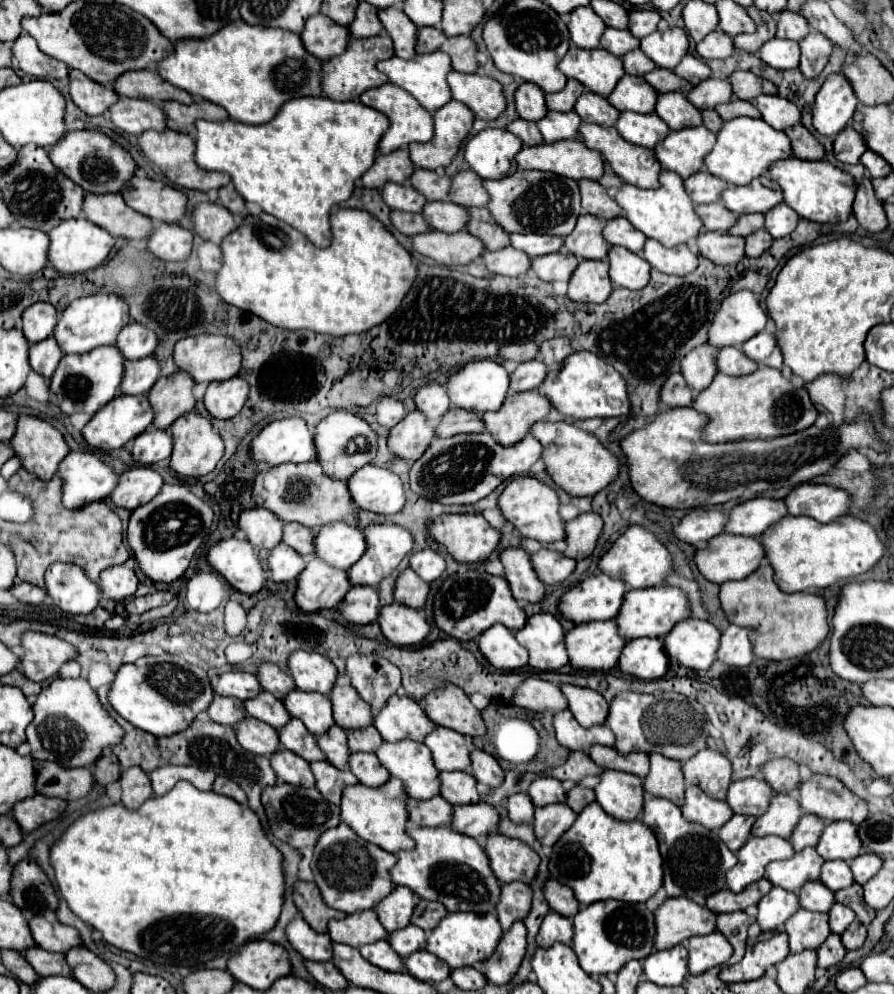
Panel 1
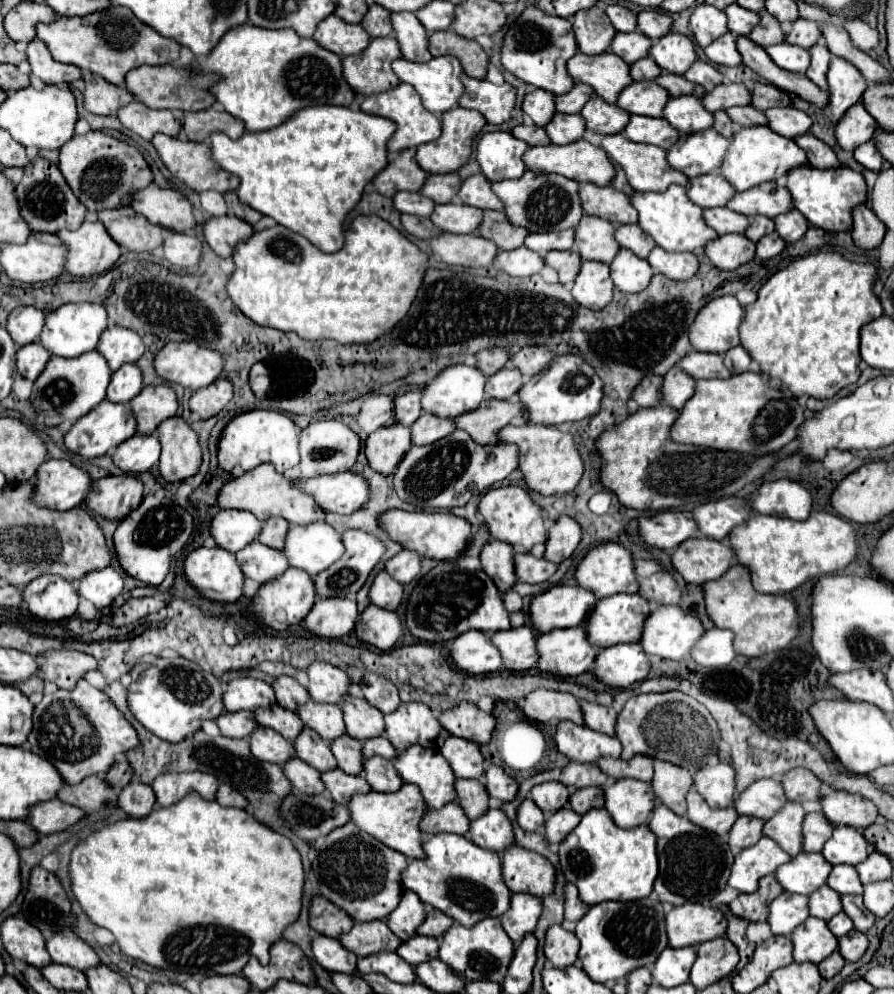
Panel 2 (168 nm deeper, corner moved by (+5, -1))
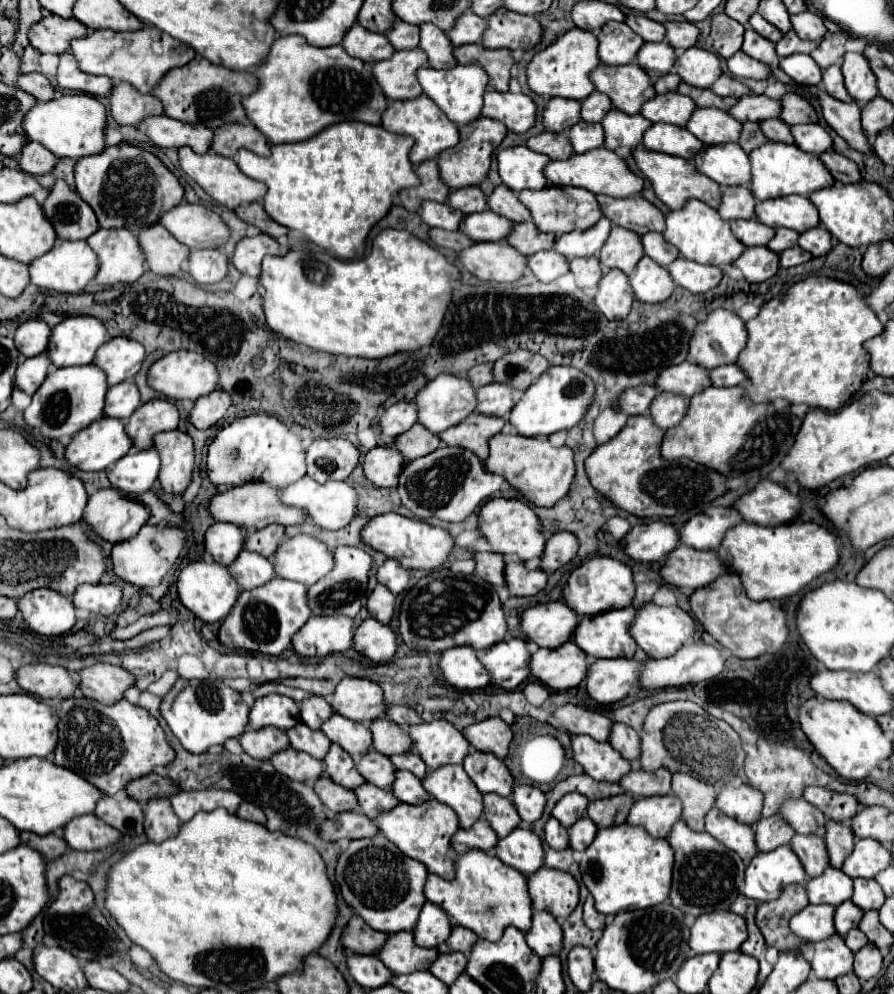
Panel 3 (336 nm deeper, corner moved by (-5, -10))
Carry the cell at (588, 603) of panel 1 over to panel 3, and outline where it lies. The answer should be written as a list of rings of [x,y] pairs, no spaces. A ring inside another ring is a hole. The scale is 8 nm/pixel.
[[[561,601],[529,607],[521,613],[521,631],[539,647],[555,649],[573,637],[579,617]]]

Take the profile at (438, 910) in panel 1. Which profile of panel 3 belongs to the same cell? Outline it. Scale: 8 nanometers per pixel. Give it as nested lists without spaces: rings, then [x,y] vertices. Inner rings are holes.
[[[453,927],[451,937],[439,945],[439,953],[453,953],[453,951],[461,951],[461,953],[469,953],[469,949],[477,943],[477,937],[473,931],[467,931],[465,927]]]

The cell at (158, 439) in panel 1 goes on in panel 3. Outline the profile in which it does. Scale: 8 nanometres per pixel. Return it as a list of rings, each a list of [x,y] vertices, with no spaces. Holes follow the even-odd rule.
[[[147,449],[147,451],[129,451],[107,471],[107,477],[111,487],[123,493],[141,495],[151,489],[153,481],[157,479],[157,473],[159,473],[159,455],[155,449]]]

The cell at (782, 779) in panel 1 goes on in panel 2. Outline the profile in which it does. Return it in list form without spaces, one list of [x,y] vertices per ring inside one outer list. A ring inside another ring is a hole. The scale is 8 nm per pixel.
[[[793,768],[789,770],[783,780],[781,786],[785,790],[787,800],[793,802],[803,802],[803,800],[819,800],[819,780],[813,772],[805,770],[805,768]]]

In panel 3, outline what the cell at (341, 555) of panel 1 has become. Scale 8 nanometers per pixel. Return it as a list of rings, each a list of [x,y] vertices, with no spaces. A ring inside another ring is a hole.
[[[297,535],[285,539],[271,561],[275,563],[277,577],[311,587],[333,569],[333,549],[311,535]]]

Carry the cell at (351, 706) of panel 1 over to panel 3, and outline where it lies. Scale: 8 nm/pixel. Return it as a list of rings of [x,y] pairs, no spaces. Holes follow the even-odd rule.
[[[377,719],[375,723],[369,723],[369,729],[373,733],[373,747],[379,753],[391,757],[391,755],[403,755],[411,751],[409,733],[397,723],[389,719]]]

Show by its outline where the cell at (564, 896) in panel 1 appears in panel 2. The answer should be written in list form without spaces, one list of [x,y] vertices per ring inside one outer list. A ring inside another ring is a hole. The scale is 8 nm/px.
[[[573,884],[565,886],[565,920],[577,922],[583,918],[583,914],[587,912],[587,908],[583,906],[583,902],[577,896],[577,888]]]

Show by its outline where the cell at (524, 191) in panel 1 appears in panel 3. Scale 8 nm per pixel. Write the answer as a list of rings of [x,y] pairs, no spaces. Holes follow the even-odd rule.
[[[549,185],[547,189],[541,189],[541,191],[521,191],[519,199],[531,211],[533,223],[539,227],[539,231],[545,231],[545,233],[563,235],[563,233],[569,233],[575,229],[589,229],[603,217],[595,195],[591,191],[579,189],[579,187]]]

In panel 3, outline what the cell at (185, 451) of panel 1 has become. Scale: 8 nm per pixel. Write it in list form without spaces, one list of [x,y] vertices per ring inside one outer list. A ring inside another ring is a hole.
[[[163,431],[155,435],[153,449],[159,451],[161,471],[157,475],[165,493],[183,493],[193,471],[193,439],[187,433]]]

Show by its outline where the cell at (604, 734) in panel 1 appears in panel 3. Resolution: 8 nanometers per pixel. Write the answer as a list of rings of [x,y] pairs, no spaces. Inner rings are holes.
[[[589,735],[573,737],[573,757],[595,781],[617,783],[633,769],[633,765],[623,759],[609,743],[599,743]]]

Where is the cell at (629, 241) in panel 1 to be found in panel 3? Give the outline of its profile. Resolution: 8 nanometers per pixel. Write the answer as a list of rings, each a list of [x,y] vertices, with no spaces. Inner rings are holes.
[[[647,233],[641,237],[641,243],[645,247],[645,255],[655,259],[661,267],[667,267],[679,257],[679,249],[667,243],[661,233]]]

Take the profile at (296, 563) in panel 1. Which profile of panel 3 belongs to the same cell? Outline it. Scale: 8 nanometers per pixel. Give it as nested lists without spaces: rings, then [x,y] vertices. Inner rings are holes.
[[[241,551],[239,559],[235,559],[235,563],[231,563],[227,569],[241,589],[255,589],[275,577],[273,563],[267,557],[251,551]]]

